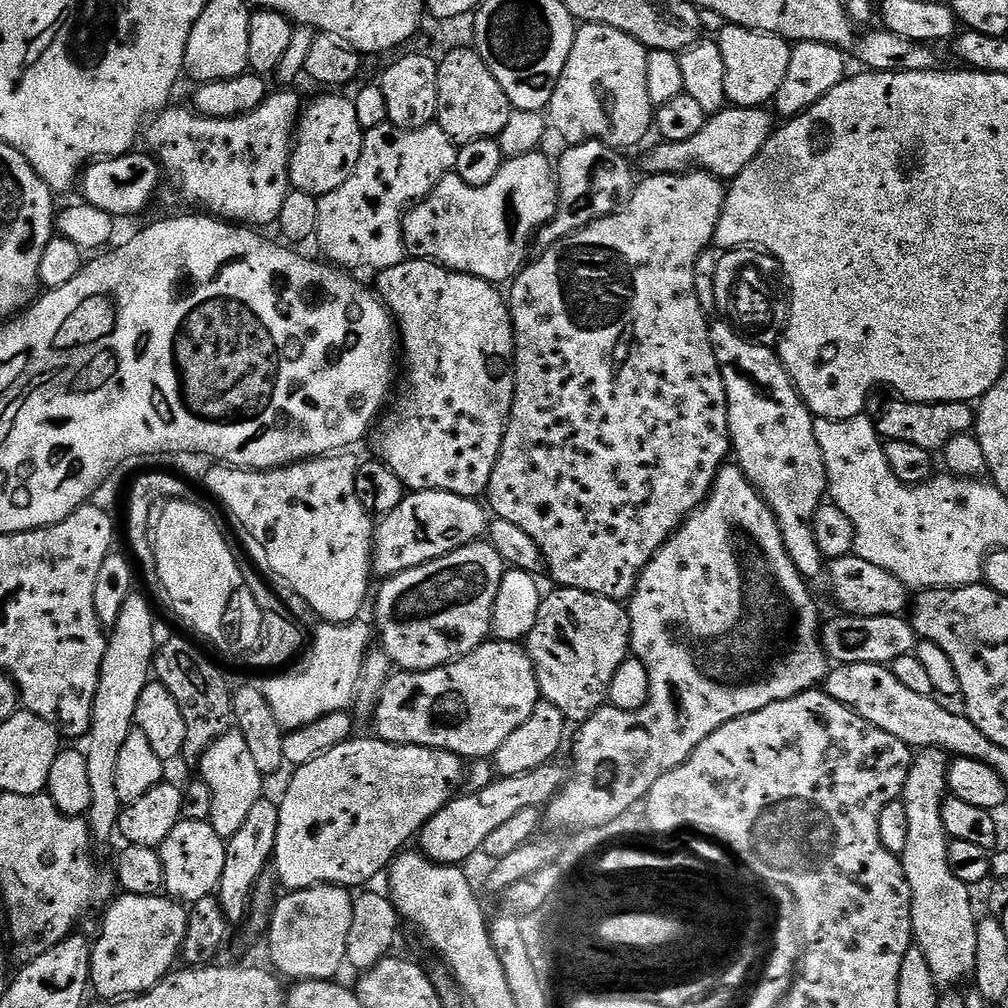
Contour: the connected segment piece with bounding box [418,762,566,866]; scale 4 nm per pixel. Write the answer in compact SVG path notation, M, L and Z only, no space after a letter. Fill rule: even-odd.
M556 762L543 764L538 770L530 770L526 774L494 778L490 786L482 790L457 795L449 800L446 807L438 810L430 822L426 822L418 837L419 851L436 864L460 866L464 860L477 855L483 849L486 837L494 834L494 830L514 814L527 808L543 809L556 797L566 779L565 769L558 765Z

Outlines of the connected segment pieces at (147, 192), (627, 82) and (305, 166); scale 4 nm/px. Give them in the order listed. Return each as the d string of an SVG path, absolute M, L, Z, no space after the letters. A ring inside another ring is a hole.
M133 150L126 156L105 158L87 165L78 181L78 192L84 195L81 196L83 203L98 206L98 210L106 210L113 218L138 215L162 188L159 163L151 155L141 152Z
M581 23L562 78L550 98L547 119L565 145L601 140L610 148L629 150L654 128L654 109L646 90L649 49L634 38L605 24Z
M320 94L312 105L305 107L294 133L292 156L288 159L291 187L317 198L330 194L354 174L362 154L365 130L360 128L353 101L344 94Z

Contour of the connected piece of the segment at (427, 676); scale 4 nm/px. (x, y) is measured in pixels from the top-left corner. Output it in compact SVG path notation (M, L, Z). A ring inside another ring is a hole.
M489 639L461 660L452 660L440 668L425 672L393 671L382 686L370 719L376 727L375 735L386 742L446 750L471 762L495 757L502 742L534 714L541 700L536 671L527 651L519 643Z

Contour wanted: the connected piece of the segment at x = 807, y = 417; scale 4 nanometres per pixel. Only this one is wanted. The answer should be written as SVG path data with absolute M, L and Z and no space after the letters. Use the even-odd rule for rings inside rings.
M717 319L709 327L708 333L710 346L716 351L718 370L722 374L722 382L726 390L728 435L735 463L744 471L744 477L756 487L760 497L768 503L769 510L773 512L781 528L782 542L794 566L808 582L814 582L819 576L821 579L826 572L826 557L818 550L812 523L825 499L828 490L828 475L822 458L822 450L818 446L818 438L814 438L812 411L804 405L804 399L793 386L788 372L780 363L779 355L771 347L743 340L722 319Z

